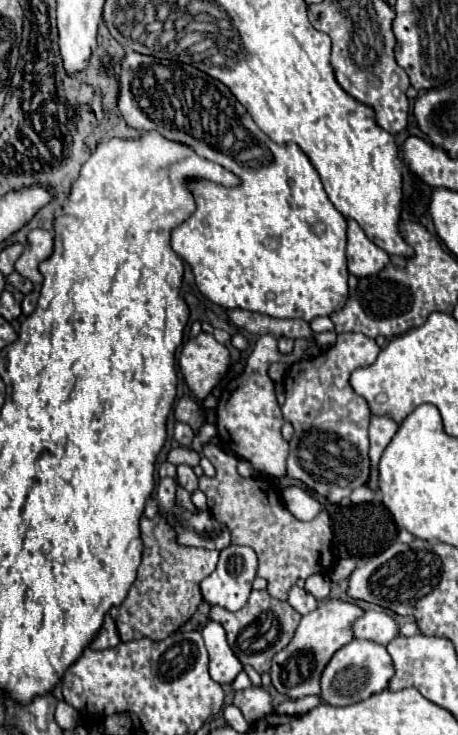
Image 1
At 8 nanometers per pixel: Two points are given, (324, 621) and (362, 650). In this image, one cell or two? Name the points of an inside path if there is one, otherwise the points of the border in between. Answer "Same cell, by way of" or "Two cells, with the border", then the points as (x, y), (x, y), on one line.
Two cells, with the border (320, 696), (320, 680), (325, 667), (327, 667), (333, 655), (341, 647), (354, 641), (356, 638)

